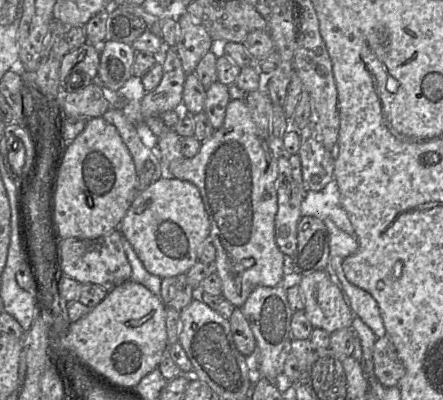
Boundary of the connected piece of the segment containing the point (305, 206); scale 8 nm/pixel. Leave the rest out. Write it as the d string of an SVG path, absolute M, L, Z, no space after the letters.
M334 177L322 190L309 190L301 203L300 211L301 216L329 218L340 230L356 239L350 219L340 203L339 189Z

